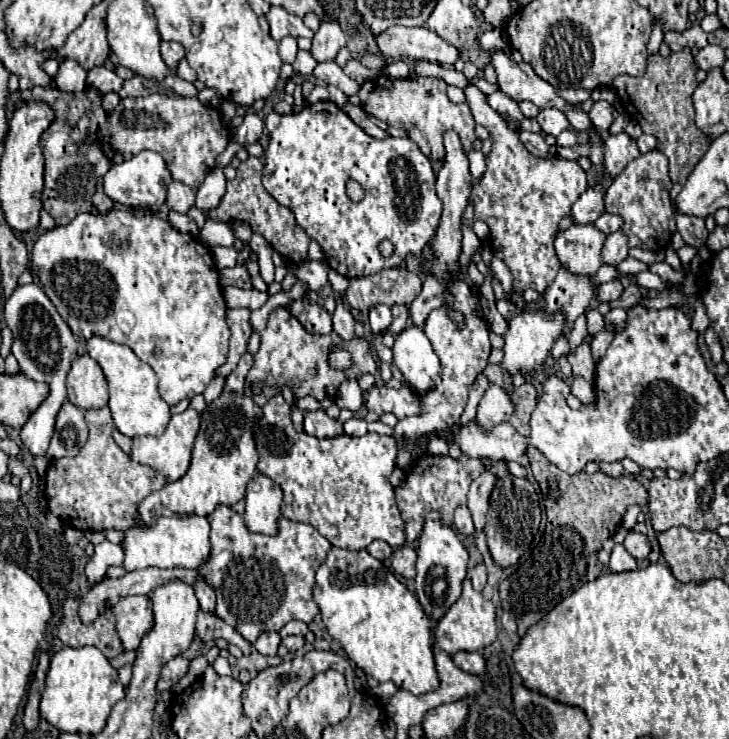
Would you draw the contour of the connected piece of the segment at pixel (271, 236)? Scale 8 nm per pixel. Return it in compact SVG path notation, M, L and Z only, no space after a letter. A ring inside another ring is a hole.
M250 156L248 160L244 160L238 170L236 170L236 178L226 182L226 194L220 202L220 206L216 210L212 210L208 216L216 218L216 220L236 220L236 222L248 222L250 228L256 234L262 234L276 252L280 252L284 258L288 258L290 262L302 262L308 256L308 244L310 238L308 234L298 226L294 212L286 206L280 206L262 186L262 160L256 156Z

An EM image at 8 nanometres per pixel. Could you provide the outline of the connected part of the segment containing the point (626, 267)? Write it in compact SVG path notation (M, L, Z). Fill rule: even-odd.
M626 258L626 260L618 266L618 270L624 272L624 274L638 274L638 272L642 272L642 270L648 270L648 264L638 262L636 258Z

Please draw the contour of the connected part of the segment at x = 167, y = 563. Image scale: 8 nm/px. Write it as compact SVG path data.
M172 516L172 518L158 518L158 522L150 528L128 528L124 532L120 530L108 530L106 538L114 544L124 542L124 568L126 570L142 570L148 566L156 568L190 568L196 570L206 564L210 554L210 524L202 516Z

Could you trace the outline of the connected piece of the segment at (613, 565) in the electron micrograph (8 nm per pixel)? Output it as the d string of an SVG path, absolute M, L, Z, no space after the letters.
M616 544L612 554L610 554L610 562L608 562L610 572L628 572L628 570L636 570L636 560L628 554L628 550L622 544Z

